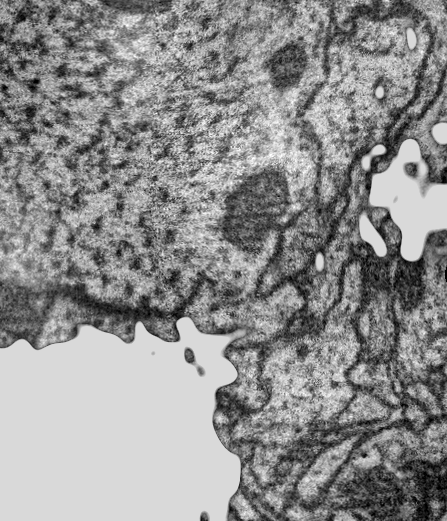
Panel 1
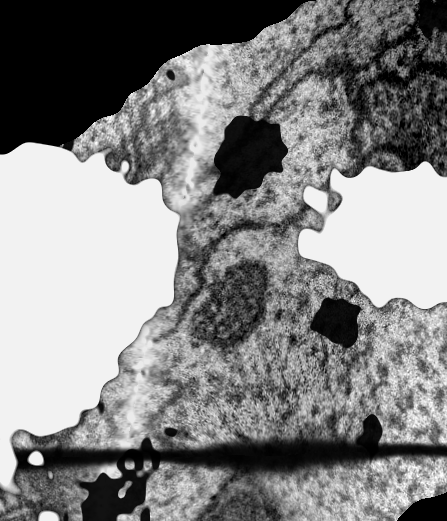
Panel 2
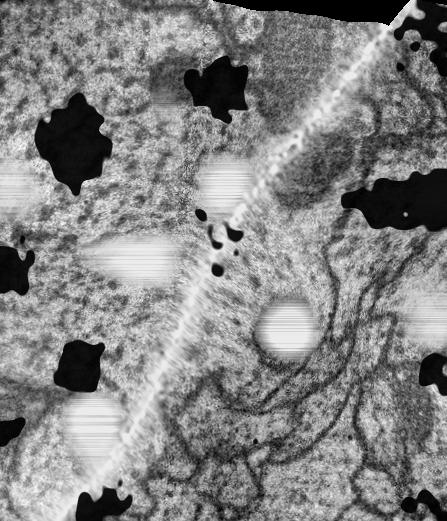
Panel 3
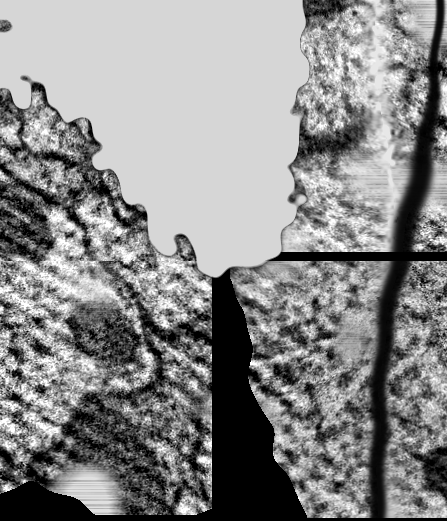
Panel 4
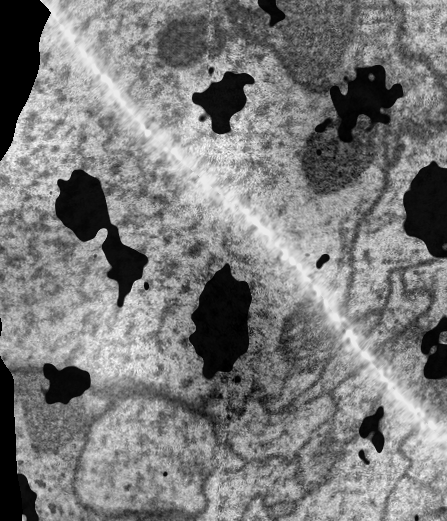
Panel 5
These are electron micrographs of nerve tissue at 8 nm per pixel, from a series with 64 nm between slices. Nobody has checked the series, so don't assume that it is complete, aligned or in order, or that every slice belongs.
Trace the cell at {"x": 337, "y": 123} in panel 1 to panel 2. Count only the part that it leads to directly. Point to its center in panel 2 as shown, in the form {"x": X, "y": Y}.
{"x": 308, "y": 136}

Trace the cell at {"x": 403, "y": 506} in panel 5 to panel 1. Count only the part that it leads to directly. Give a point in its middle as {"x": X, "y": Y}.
{"x": 366, "y": 409}

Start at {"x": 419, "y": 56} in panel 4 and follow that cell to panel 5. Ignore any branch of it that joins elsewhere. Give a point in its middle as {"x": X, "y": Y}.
{"x": 228, "y": 495}

